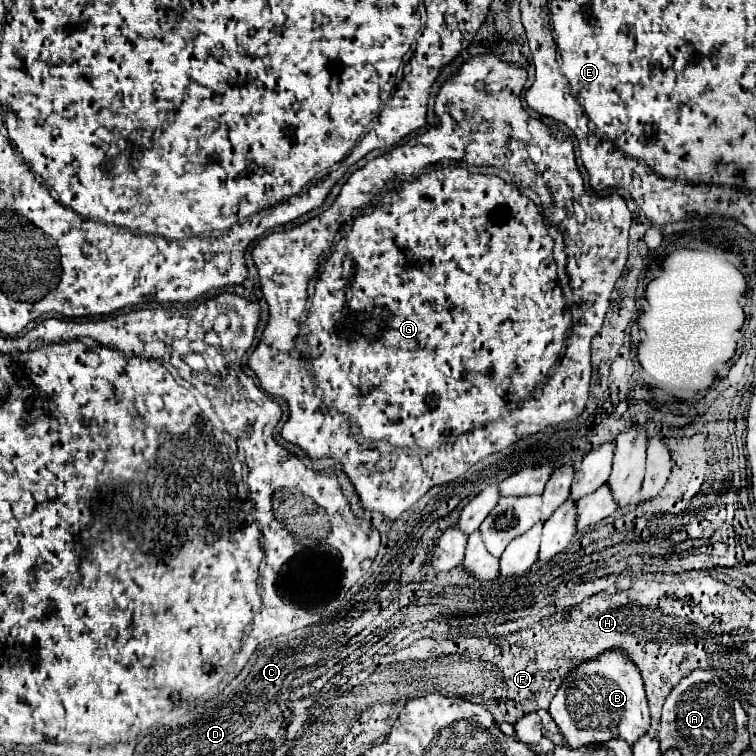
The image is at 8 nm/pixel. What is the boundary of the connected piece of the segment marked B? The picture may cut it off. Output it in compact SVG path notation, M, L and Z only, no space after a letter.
M611 648L575 666L553 696L549 714L571 748L583 746L589 740L611 738L623 738L633 744L649 730L649 706L641 672L621 648Z

